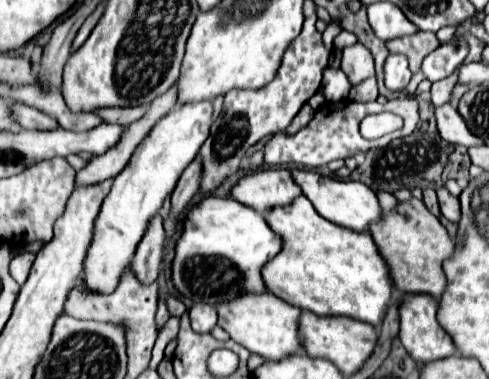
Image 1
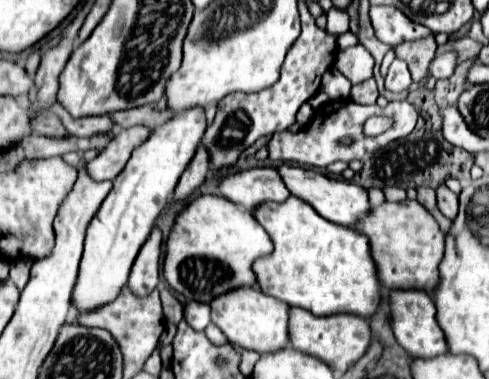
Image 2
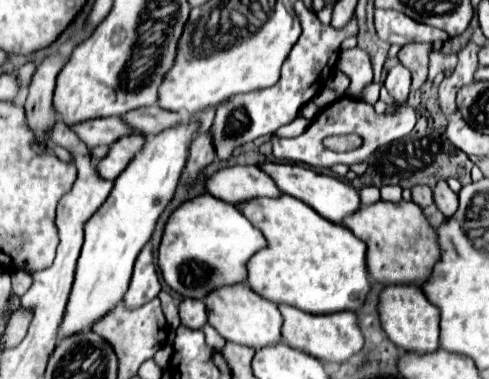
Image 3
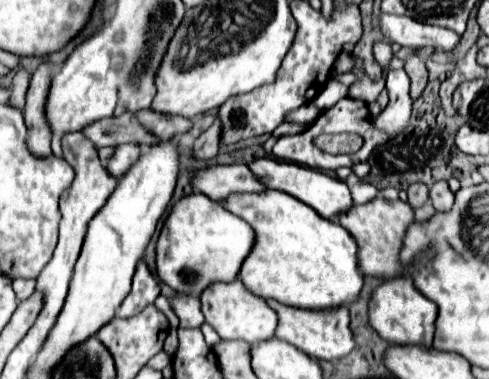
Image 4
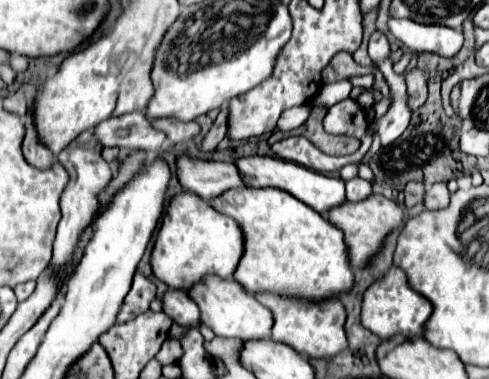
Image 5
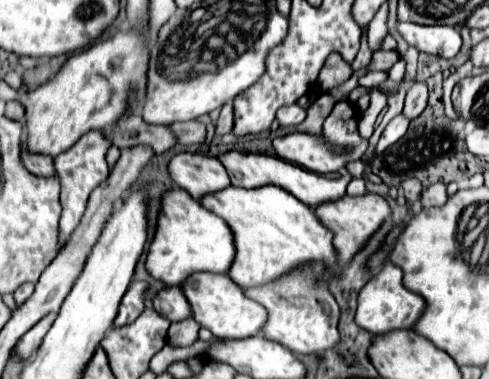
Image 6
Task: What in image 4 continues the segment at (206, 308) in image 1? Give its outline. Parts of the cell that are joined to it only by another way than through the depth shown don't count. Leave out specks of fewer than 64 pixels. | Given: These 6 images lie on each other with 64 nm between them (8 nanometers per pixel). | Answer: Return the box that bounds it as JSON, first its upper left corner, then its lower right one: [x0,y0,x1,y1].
[172,294,204,328]

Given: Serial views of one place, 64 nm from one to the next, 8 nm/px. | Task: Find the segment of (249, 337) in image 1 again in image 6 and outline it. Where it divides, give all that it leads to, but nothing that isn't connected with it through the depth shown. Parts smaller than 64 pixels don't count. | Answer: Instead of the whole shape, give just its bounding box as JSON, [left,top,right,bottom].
[182,272,266,338]

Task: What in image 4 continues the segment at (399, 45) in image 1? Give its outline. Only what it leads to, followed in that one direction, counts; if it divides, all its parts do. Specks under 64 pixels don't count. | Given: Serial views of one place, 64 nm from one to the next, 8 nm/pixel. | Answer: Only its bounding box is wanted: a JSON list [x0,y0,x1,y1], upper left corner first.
[395,48,428,100]

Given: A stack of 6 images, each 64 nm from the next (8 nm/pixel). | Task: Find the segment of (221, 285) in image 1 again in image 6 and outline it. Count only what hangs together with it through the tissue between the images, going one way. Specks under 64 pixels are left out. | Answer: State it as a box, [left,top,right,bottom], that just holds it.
[146,188,234,286]

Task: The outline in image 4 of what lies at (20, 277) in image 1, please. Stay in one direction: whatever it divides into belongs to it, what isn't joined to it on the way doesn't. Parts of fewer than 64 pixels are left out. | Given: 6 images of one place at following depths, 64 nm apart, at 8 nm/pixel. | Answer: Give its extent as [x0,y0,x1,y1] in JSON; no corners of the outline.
[14,278,36,302]

